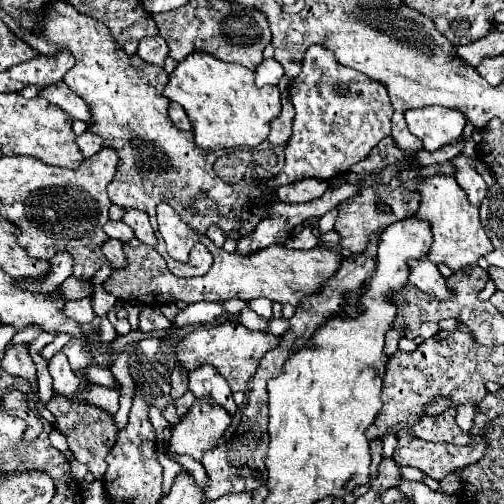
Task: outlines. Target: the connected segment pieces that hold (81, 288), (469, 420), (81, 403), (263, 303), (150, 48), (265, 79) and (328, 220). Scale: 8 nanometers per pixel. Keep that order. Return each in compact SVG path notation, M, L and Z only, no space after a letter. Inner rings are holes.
M69 276L57 292L63 300L79 300L91 294L91 280L77 280L73 276Z
M466 403L460 405L457 410L456 422L463 429L471 429L474 425L475 404Z
M53 396L47 404L47 408L51 410L51 414L55 416L53 428L57 428L69 442L69 450L73 452L73 456L83 462L89 472L95 476L95 480L103 480L105 474L105 456L109 452L109 448L113 448L115 440L117 440L117 426L115 426L115 416L109 414L107 410L87 404L85 400L79 398L67 398L67 396Z
M261 298L261 300L251 300L249 306L251 306L251 310L255 310L259 316L271 318L271 300L265 300L265 298Z
M151 36L151 38L143 38L139 42L139 56L149 62L149 64L157 64L157 66L163 66L165 58L167 58L167 44L161 36Z
M269 58L269 60L263 60L257 66L255 74L257 74L255 84L261 88L261 86L267 86L267 84L279 84L279 80L283 76L283 68L281 68L281 64L277 64L277 60Z
M329 210L325 216L321 216L321 218L317 220L317 230L319 230L321 234L331 232L331 230L333 230L333 224L335 224L335 216L337 216L337 210Z

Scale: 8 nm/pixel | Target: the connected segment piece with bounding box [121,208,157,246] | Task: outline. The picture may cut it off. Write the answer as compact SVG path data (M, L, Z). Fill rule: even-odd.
M121 208L121 210L123 210L123 222L133 228L135 236L137 236L141 242L145 242L145 244L155 246L155 244L157 244L157 238L155 238L155 234L153 234L151 224L149 224L149 216L147 216L145 212L137 210L137 208Z

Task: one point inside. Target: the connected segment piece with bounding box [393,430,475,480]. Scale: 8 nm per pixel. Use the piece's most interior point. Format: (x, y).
(437, 459)

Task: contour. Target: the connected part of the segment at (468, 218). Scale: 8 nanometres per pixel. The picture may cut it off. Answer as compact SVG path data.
M431 176L421 180L421 206L417 210L417 218L427 220L431 224L433 232L433 246L429 248L429 260L433 264L445 264L453 272L463 272L477 264L477 260L489 252L493 252L493 244L487 238L481 220L479 210L473 208L467 202L465 192L459 188L453 176Z

